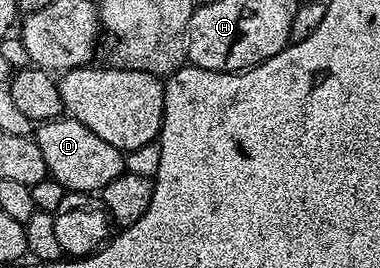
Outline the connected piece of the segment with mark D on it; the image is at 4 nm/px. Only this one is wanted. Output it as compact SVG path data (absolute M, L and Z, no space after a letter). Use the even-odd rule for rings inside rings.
M70 115L59 116L54 121L40 122L35 129L35 140L39 151L43 151L46 174L52 180L58 181L70 194L96 194L105 189L111 179L126 172L126 154L106 140L99 139L94 131L88 130L83 123Z

